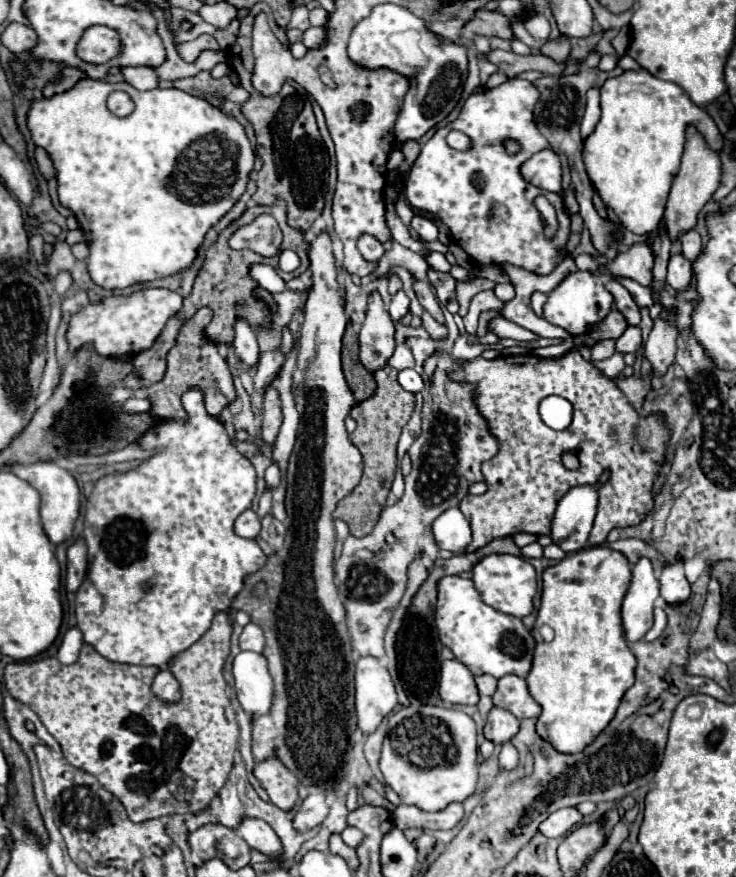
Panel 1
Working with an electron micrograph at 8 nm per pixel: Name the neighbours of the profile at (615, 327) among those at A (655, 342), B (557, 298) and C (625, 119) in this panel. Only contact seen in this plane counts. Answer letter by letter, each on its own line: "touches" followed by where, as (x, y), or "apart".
A: apart
B: touches (596, 326)
C: apart

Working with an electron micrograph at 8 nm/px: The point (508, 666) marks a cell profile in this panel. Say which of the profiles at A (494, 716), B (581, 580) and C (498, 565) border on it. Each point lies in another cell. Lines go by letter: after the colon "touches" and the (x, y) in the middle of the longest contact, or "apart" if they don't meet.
A: apart
B: touches (532, 652)
C: touches (491, 605)

